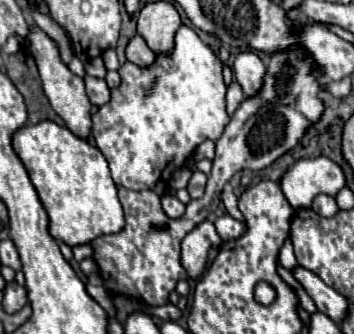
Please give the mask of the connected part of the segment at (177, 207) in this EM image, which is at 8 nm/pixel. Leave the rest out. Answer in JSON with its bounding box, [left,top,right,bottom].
[162,195,186,219]

